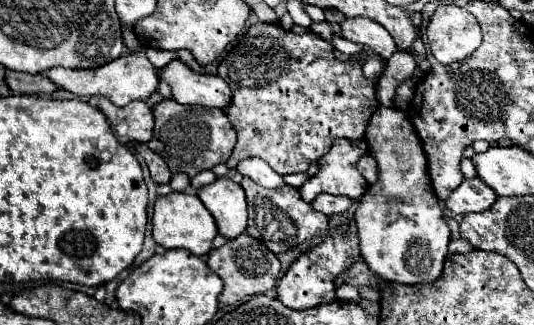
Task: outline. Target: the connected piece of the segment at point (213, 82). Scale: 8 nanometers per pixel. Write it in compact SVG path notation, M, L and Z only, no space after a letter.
M180 59L158 69L158 75L172 87L172 95L178 103L226 109L232 101L230 87L222 77L192 73Z

